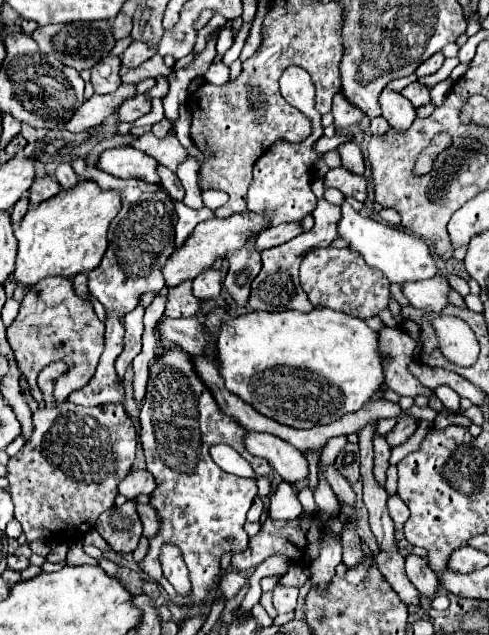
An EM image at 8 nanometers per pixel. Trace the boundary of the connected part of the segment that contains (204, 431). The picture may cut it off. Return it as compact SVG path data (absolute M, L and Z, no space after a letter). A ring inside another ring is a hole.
M177 350L159 352L157 360L153 360L149 364L149 380L147 380L145 400L141 402L139 424L141 424L139 440L141 440L143 452L145 452L147 470L153 474L155 484L157 484L157 488L149 496L151 498L149 504L155 508L155 512L159 514L159 522L161 522L157 534L153 538L149 538L149 552L139 562L139 568L149 578L159 582L169 592L169 596L173 598L175 604L203 604L203 606L207 606L209 604L209 590L215 584L215 578L219 574L221 554L227 550L243 552L243 548L247 548L247 544L249 544L249 536L243 530L243 524L245 524L245 514L251 508L253 498L257 496L257 478L265 476L265 478L273 480L273 470L265 458L251 456L247 452L247 448L243 444L247 430L217 406L211 390L197 376L193 360L189 356L185 356L183 352L177 352ZM215 444L227 444L233 450L237 450L251 464L255 476L253 478L239 478L235 474L221 470L209 456L209 448ZM163 544L177 544L181 548L183 560L189 568L189 580L191 580L191 594L189 596L177 594L175 588L163 576L161 564L159 564L159 552L161 552Z

